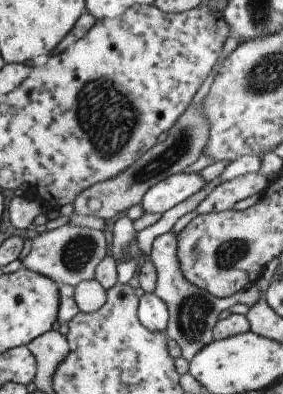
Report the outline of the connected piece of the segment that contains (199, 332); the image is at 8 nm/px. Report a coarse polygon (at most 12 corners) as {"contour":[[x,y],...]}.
{"contour":[[177,234],[154,238],[153,294],[167,307],[165,334],[190,361],[212,340],[216,316],[256,305],[253,283],[218,299],[190,285]]}

